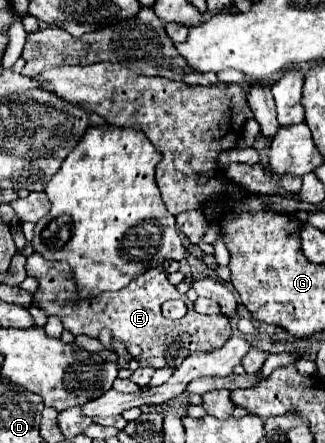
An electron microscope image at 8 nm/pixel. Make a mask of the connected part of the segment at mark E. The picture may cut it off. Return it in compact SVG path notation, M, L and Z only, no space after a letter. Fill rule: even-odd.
M32 253L26 261L26 273L38 279L38 289L34 291L34 305L44 309L48 315L58 315L64 323L64 329L72 331L74 335L88 335L98 337L100 329L108 327L114 333L114 339L122 341L124 345L138 345L142 355L138 359L140 367L180 367L182 361L196 353L196 351L216 351L220 349L230 337L230 321L224 315L200 315L194 311L192 301L186 295L178 292L176 287L168 281L168 273L162 265L148 269L146 273L138 275L120 291L100 293L94 297L78 299L70 297L70 289L78 289L72 277L70 265L66 261L48 261L40 257L40 253ZM166 299L182 299L188 313L180 321L166 319L160 311Z

